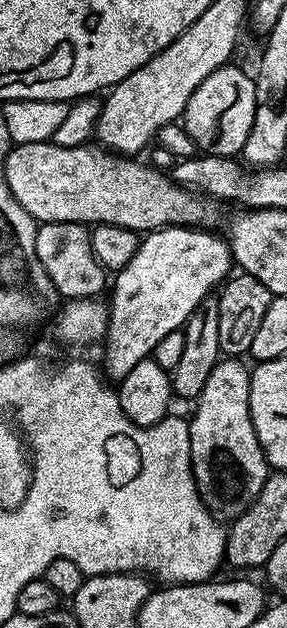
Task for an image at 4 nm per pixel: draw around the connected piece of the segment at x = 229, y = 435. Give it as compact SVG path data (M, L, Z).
M222 358L212 370L204 390L193 405L194 417L188 420L190 425L190 465L194 471L194 481L198 483L198 493L215 516L226 522L233 522L240 514L256 502L260 490L268 475L266 455L262 453L260 442L256 438L256 426L252 426L250 409L251 369L242 365L238 358Z

